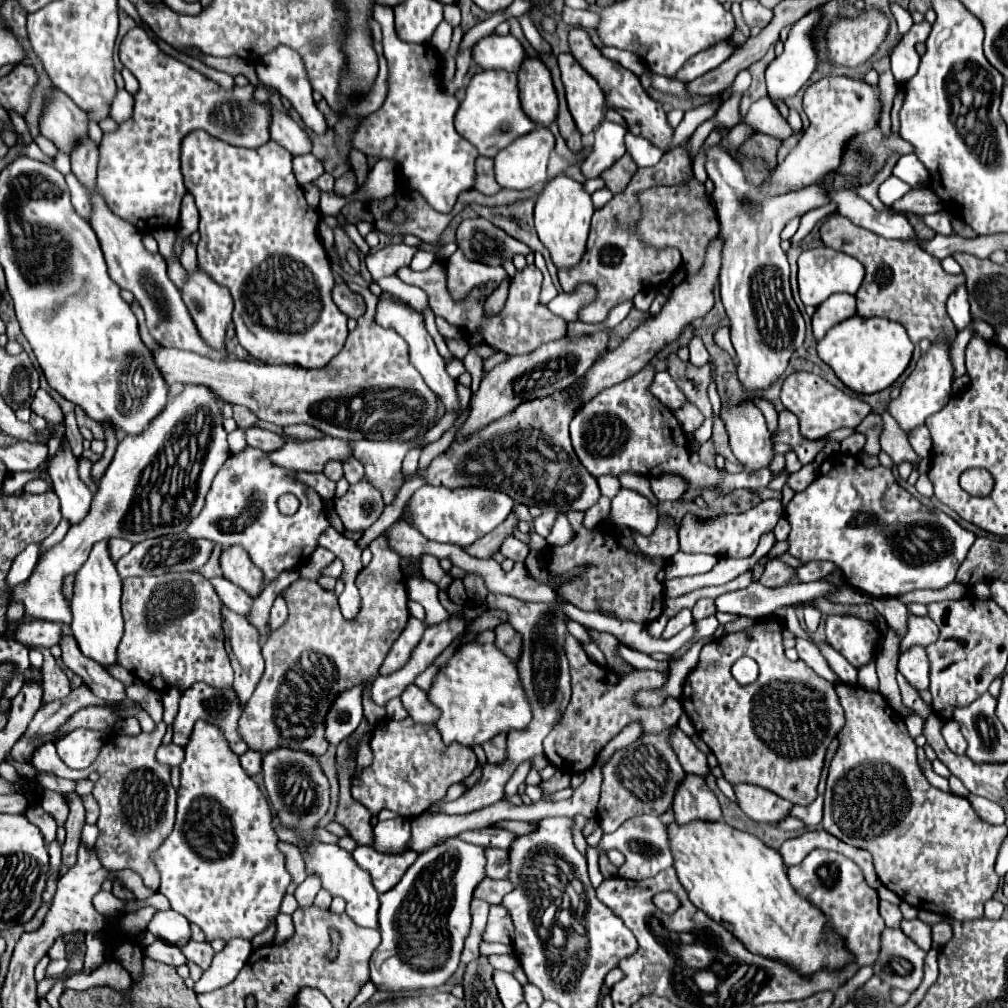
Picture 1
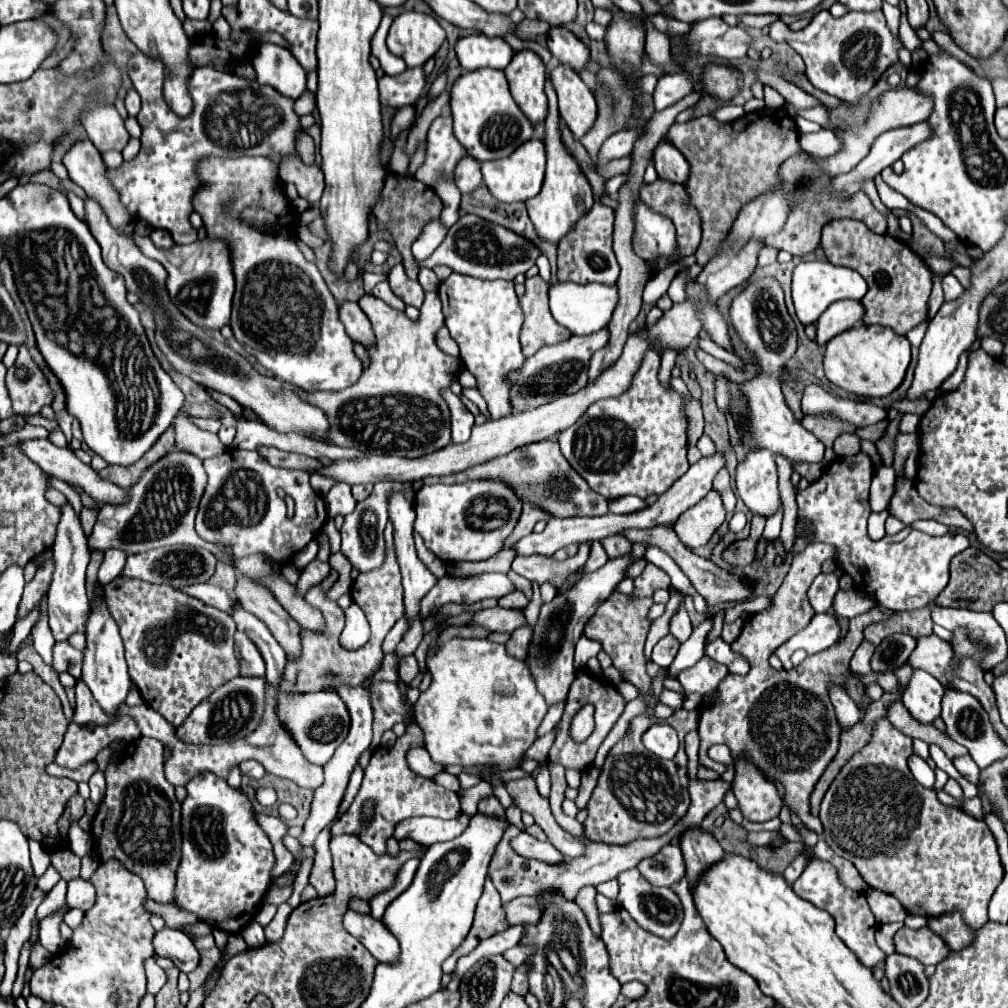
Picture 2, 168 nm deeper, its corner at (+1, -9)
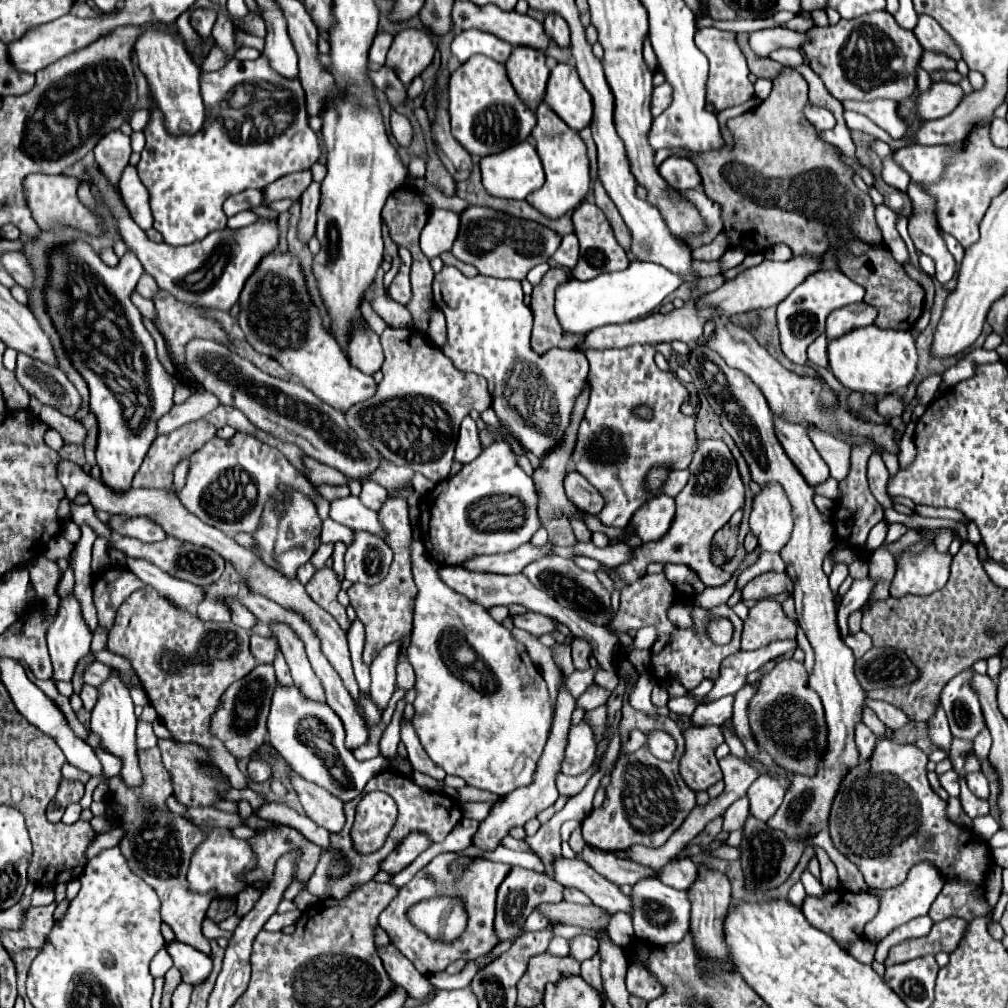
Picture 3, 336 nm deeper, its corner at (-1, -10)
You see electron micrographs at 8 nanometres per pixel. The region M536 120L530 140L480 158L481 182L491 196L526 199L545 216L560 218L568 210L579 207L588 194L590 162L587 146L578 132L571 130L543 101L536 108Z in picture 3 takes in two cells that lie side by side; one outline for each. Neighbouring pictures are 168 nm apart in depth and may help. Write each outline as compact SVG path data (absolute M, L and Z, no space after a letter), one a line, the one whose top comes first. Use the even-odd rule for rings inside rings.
M543 101L536 108L536 120L530 140L533 141L539 159L541 159L545 182L541 188L528 194L526 200L545 216L551 219L560 218L568 210L579 207L588 194L590 162L587 157L587 146L578 132L571 130Z
M532 140L523 141L503 152L482 156L479 163L481 182L485 190L495 197L524 200L545 182L544 168Z

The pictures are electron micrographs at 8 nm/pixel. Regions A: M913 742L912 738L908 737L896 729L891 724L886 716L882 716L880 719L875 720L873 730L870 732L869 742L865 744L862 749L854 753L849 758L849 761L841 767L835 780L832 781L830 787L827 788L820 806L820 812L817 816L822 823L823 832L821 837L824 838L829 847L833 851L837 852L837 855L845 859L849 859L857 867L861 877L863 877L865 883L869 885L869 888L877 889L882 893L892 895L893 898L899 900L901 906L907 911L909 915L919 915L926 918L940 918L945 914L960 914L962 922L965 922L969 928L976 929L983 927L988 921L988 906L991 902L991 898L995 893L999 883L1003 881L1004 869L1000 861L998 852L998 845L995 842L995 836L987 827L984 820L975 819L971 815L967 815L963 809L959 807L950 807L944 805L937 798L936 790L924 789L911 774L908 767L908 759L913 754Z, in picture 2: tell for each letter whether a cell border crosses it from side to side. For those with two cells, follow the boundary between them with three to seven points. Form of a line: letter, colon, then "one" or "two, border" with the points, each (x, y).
A: one

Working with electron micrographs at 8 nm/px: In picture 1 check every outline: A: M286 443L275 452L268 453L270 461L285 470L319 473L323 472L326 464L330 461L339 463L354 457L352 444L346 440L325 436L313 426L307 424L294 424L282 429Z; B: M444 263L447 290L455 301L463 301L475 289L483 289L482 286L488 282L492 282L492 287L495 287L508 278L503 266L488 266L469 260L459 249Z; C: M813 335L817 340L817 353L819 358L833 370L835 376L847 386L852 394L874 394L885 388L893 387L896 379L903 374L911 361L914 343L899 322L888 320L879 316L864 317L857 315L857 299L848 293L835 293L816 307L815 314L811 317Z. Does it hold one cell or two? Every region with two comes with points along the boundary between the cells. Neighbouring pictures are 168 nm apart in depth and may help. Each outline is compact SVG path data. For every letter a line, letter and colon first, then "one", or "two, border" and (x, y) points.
A: two, border (285, 435), (288, 434), (303, 440), (319, 439), (324, 435)
B: one
C: two, border (856, 315), (840, 321), (824, 337), (817, 340)

